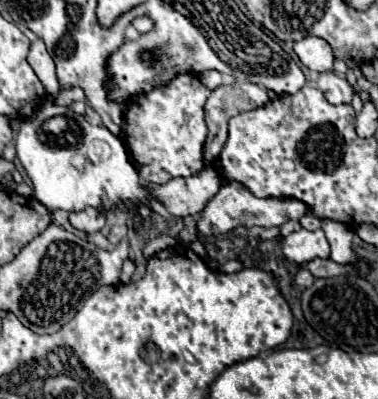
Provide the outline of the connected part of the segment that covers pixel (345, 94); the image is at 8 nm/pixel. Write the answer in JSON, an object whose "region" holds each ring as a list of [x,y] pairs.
{"region":[[[325,72],[325,74],[319,74],[317,76],[317,86],[319,90],[323,90],[325,98],[339,106],[339,104],[351,104],[353,96],[355,96],[355,90],[353,86],[347,82],[347,78],[341,78],[333,72]]]}

